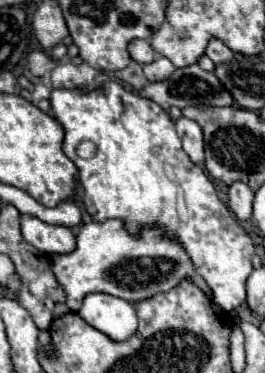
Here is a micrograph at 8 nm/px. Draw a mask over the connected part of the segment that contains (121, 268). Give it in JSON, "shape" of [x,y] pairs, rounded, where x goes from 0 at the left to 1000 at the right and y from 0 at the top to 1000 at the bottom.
{"shape":[[[411,587],[389,598],[313,598],[291,619],[283,673],[192,684],[192,727],[238,769],[253,791],[245,818],[268,834],[298,834],[321,791],[336,786],[411,786],[472,807],[517,812],[577,796],[585,786],[638,780],[698,743],[713,743],[736,764],[789,786],[789,764],[751,748],[751,737],[728,727],[721,700],[683,668],[683,657],[623,635],[615,619],[592,609],[555,609],[532,635],[509,641],[464,614],[457,587]]]}

